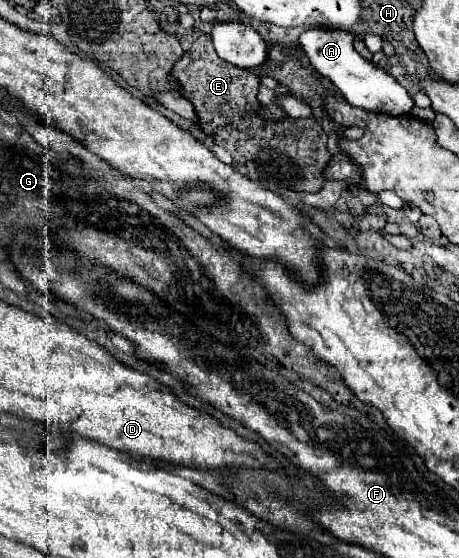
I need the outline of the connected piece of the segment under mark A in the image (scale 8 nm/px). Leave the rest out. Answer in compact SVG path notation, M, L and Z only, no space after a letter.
M312 28L300 34L300 46L306 52L314 70L322 78L328 78L336 86L336 90L346 98L346 102L350 102L356 108L382 112L390 116L408 114L414 106L412 96L390 74L386 74L386 70L364 60L354 50L352 42L354 42L354 34L342 30L330 30L330 28Z

